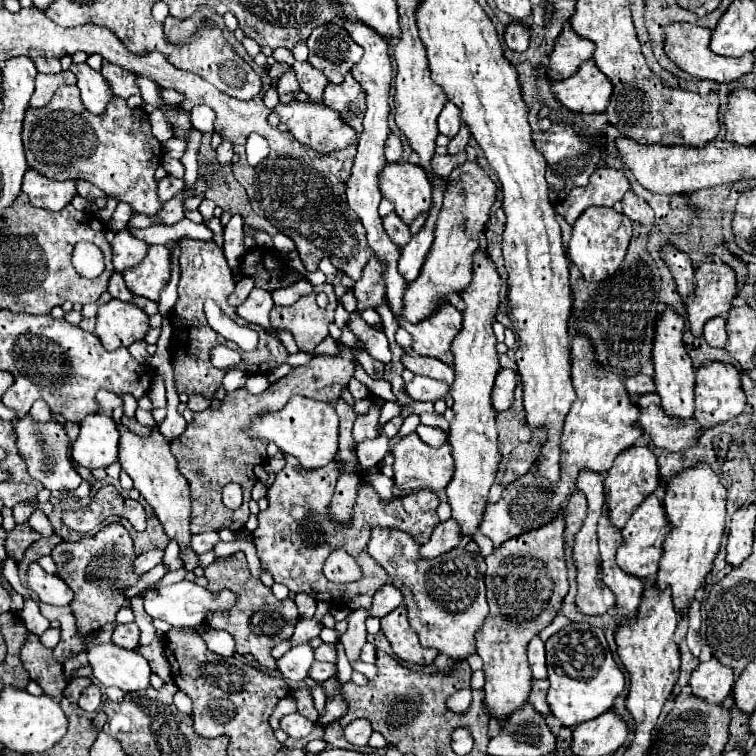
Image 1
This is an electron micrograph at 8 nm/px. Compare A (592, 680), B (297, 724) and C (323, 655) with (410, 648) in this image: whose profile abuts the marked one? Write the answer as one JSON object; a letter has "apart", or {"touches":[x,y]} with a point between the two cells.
{"A":"apart","B":"apart","C":"apart"}

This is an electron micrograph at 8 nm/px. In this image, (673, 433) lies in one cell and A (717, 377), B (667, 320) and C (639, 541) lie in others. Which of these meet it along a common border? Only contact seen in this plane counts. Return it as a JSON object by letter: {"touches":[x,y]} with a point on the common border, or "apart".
{"A":{"touches":[698,422]},"B":{"touches":[667,413]},"C":"apart"}

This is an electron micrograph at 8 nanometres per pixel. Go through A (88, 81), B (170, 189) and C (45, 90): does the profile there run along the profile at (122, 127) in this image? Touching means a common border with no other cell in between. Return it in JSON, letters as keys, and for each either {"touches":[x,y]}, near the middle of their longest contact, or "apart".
{"A":{"touches":[86,107]},"B":{"touches":[157,193]},"C":{"touches":[52,95]}}

